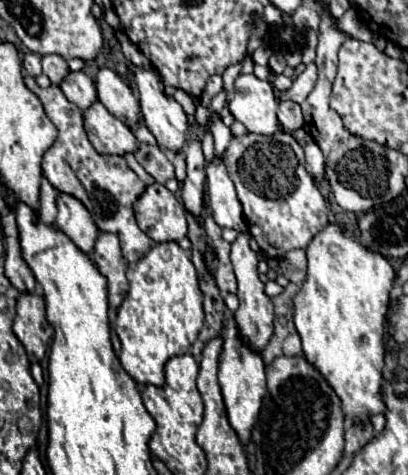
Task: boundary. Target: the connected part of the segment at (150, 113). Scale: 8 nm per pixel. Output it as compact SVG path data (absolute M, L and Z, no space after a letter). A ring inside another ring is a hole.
M132 65L132 77L138 89L138 99L142 105L142 117L146 127L152 131L152 135L158 139L158 145L166 151L178 151L186 145L186 135L188 135L188 119L180 103L176 103L174 97L168 97L164 93L164 85L154 69L146 69L140 65Z

